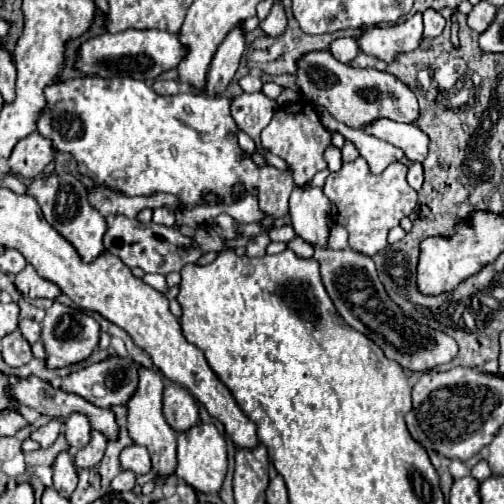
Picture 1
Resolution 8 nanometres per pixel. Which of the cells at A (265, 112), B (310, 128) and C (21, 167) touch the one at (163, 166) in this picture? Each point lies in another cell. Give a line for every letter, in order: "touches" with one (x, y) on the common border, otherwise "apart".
A: touches (231, 117)
B: touches (292, 177)
C: touches (47, 138)

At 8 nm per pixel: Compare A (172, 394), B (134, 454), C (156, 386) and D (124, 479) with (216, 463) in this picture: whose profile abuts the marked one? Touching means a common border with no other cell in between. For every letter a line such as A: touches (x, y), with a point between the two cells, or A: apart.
A: touches (190, 427)
B: apart
C: touches (176, 453)
D: apart

